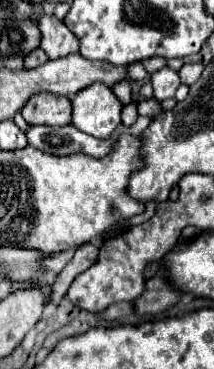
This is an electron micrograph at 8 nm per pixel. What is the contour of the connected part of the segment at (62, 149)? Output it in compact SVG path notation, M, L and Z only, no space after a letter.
M141 115L133 127L119 127L109 139L95 139L83 131L79 131L73 125L63 127L49 127L49 125L29 125L27 129L27 141L31 147L39 151L47 151L53 155L71 155L71 153L85 153L91 157L103 157L109 153L113 143L121 133L139 135L151 125L153 117Z

